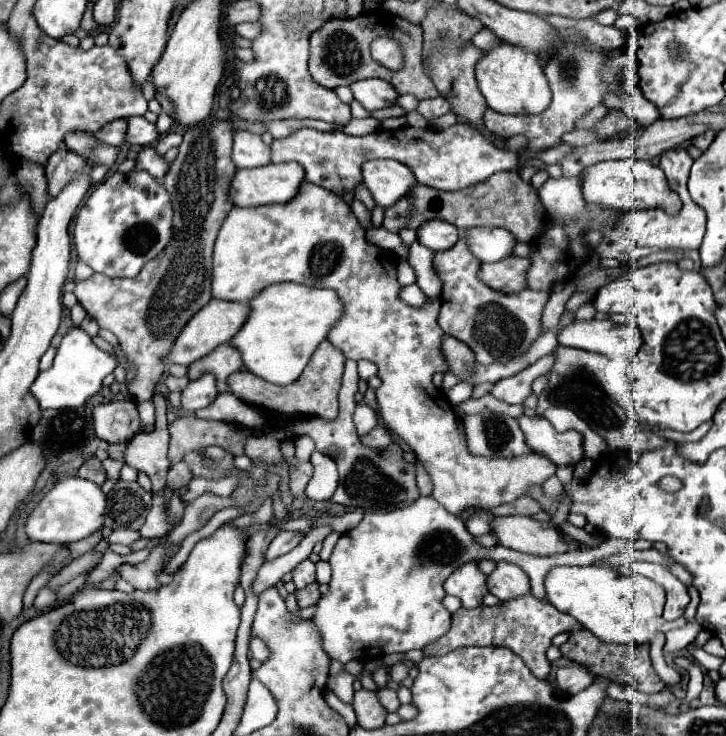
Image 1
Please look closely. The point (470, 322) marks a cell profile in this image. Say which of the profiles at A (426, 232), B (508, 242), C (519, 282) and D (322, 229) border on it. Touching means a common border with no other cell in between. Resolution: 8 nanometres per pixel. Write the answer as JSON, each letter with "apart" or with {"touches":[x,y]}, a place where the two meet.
{"A":{"touches":[449,248]},"B":{"touches":[470,249]},"C":{"touches":[495,288]},"D":{"touches":[437,318]}}

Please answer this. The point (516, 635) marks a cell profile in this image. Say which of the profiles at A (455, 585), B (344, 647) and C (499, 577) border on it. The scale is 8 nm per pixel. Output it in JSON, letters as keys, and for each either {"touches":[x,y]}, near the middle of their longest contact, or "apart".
{"A":{"touches":[471,608]},"B":{"touches":[439,636]},"C":{"touches":[516,597]}}

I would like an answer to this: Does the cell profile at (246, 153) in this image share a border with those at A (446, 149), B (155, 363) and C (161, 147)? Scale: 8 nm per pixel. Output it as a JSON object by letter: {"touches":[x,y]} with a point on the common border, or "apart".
{"A":{"touches":[270,153]},"B":{"touches":[231,151]},"C":"apart"}

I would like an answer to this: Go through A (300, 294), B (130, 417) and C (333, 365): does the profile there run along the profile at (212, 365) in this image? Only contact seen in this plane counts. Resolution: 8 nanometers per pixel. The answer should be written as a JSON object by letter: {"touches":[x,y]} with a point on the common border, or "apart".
{"A":{"touches":[240,352]},"B":"apart","C":{"touches":[229,378]}}

